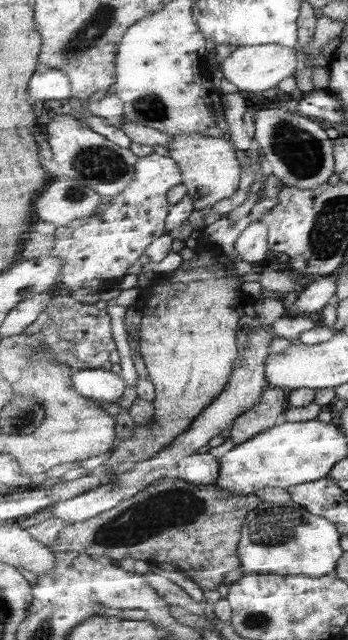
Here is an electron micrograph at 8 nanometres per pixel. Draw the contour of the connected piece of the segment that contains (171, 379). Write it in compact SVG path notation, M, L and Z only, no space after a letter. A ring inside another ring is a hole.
M200 242L196 244L196 247L192 249L195 254L197 254L197 258L194 262L184 262L182 263L177 270L171 271L167 274L156 275L153 279L153 283L149 287L142 288L144 292L140 293L140 300L136 302L136 310L140 310L142 314L141 318L141 329L140 329L140 355L142 356L146 369L148 370L149 377L151 381L155 384L157 398L154 399L154 404L156 407L155 418L153 418L153 422L151 424L145 424L145 426L137 426L136 433L134 437L130 437L130 439L126 439L120 444L112 449L112 454L107 460L106 464L102 466L104 470L110 470L110 477L102 485L112 484L119 476L126 474L126 472L132 472L134 468L136 468L136 464L142 463L145 460L151 459L157 452L163 451L166 447L171 445L171 442L183 432L186 432L191 424L195 422L195 420L202 414L202 411L208 406L210 406L214 399L217 396L222 394L222 391L227 387L227 384L230 382L233 370L235 369L235 361L238 359L238 330L244 327L241 327L240 320L242 320L242 316L244 316L244 310L246 310L246 306L248 306L249 302L252 302L252 299L247 298L244 294L244 290L242 290L242 278L239 277L240 274L236 274L235 271L228 270L224 264L222 264L222 260L220 258L216 258L216 254L212 254L212 252L208 252L206 250L207 244L204 242Z

